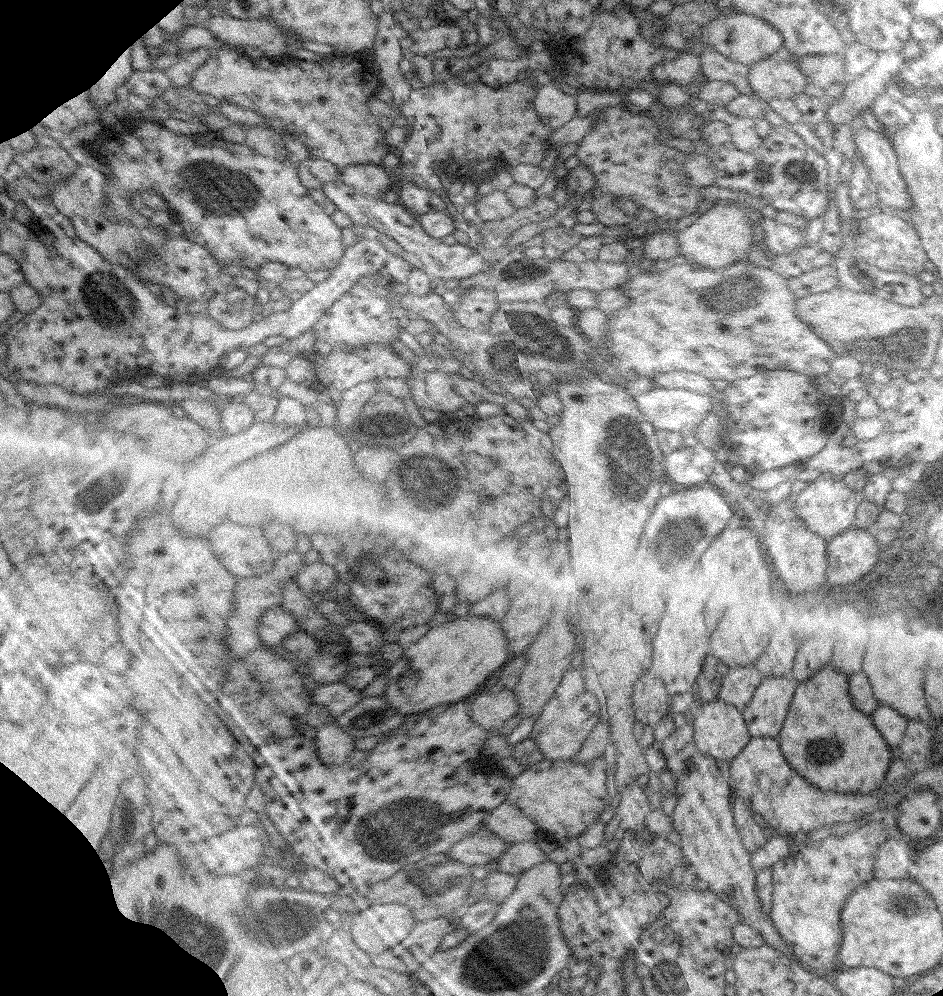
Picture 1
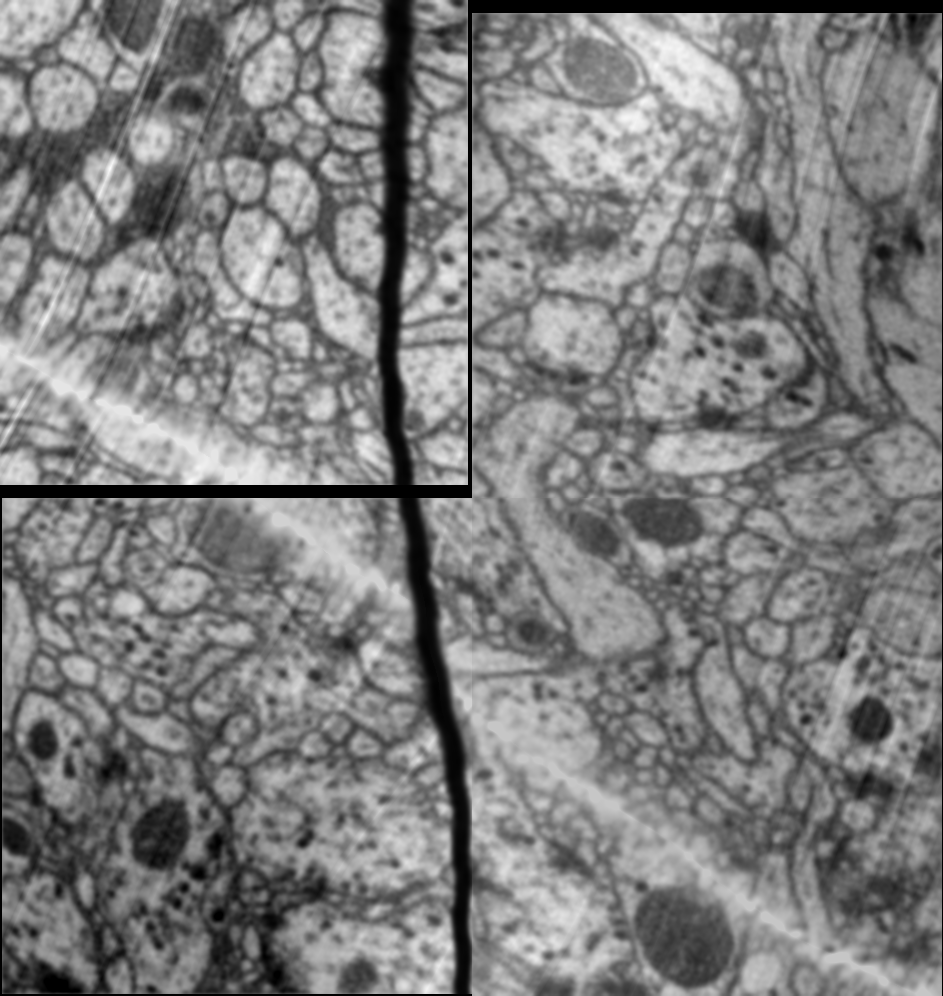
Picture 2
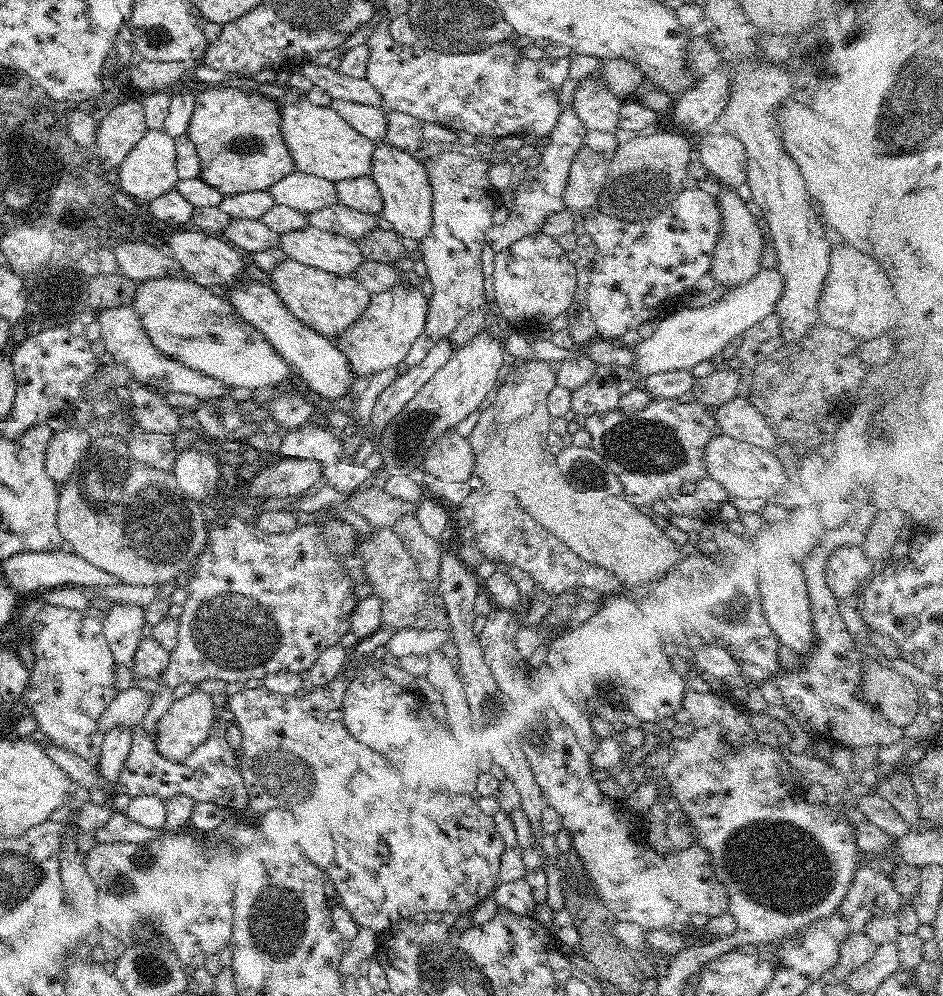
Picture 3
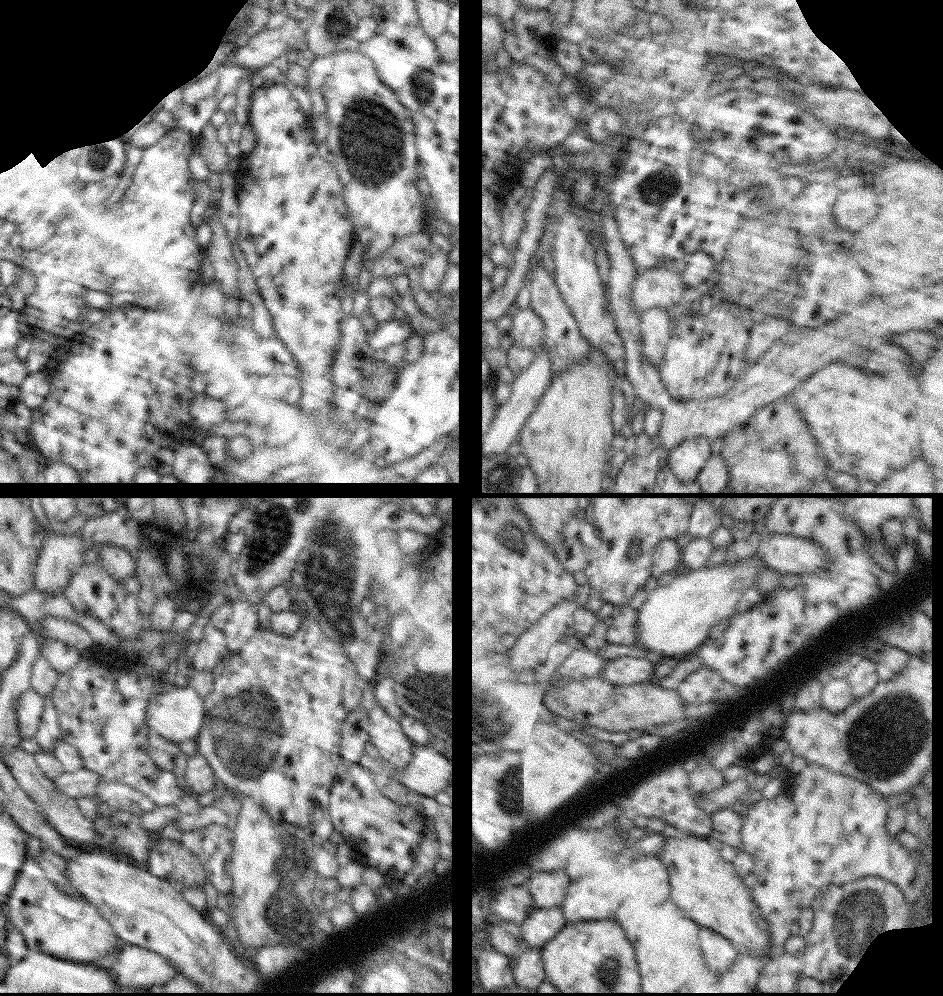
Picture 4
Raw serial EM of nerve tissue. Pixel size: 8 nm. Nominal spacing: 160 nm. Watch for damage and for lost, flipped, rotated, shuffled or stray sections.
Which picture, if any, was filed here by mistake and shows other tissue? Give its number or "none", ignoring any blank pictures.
none

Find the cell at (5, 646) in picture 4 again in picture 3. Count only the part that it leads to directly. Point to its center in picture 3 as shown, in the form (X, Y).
(117, 829)

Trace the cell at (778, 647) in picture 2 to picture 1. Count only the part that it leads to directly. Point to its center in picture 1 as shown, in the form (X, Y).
(245, 553)

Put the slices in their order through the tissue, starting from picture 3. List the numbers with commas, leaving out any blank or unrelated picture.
3, 2, 4, 1

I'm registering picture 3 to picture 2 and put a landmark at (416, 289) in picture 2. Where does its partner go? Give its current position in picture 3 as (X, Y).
(425, 313)

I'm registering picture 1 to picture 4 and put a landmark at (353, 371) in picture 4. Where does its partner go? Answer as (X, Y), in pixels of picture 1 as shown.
(352, 299)

